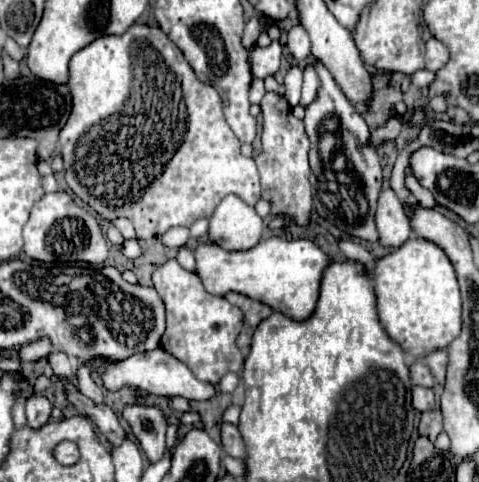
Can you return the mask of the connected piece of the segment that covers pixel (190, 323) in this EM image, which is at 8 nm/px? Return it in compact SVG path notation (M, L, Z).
M169 260L153 274L153 286L167 308L167 330L161 338L161 348L181 360L199 380L217 384L223 374L243 370L245 356L235 340L243 326L243 312L221 296L209 294L195 272L187 272L177 260Z

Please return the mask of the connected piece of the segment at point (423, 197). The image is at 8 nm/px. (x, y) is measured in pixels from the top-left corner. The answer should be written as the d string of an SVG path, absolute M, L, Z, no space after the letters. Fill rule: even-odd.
M417 184L417 190L415 190L415 198L421 202L421 206L425 206L425 208L435 208L437 206L437 202L435 202L435 198L433 198L433 194L427 190L427 188L423 188L421 184Z

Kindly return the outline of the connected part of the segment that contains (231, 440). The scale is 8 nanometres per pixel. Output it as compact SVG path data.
M223 422L221 426L221 444L223 444L223 450L233 456L233 458L245 458L245 444L241 442L241 434L237 430L235 424L227 424Z

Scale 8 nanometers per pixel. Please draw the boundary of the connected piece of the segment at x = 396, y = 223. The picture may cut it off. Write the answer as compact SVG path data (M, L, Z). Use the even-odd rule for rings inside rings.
M391 188L383 190L379 196L375 222L381 246L399 248L409 238L409 220L403 212L401 200Z

